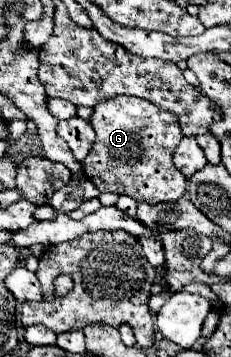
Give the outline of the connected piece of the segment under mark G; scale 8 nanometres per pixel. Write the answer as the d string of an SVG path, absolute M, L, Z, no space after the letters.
M119 95L93 107L91 125L97 133L97 139L91 153L83 161L83 171L97 189L129 195L151 205L177 201L183 197L187 179L173 165L173 153L183 139L175 115L165 113L141 97Z

